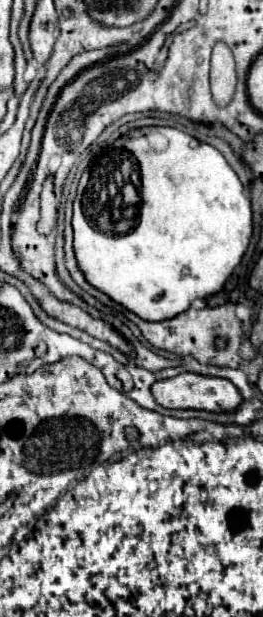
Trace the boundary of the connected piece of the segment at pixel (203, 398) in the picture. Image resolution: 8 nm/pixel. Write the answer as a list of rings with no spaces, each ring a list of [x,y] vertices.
[[[181,373],[177,377],[157,381],[151,387],[151,391],[153,391],[155,401],[167,409],[197,409],[197,411],[213,411],[213,413],[233,413],[243,403],[241,393],[231,381],[217,379],[217,377],[203,377],[195,373]]]

